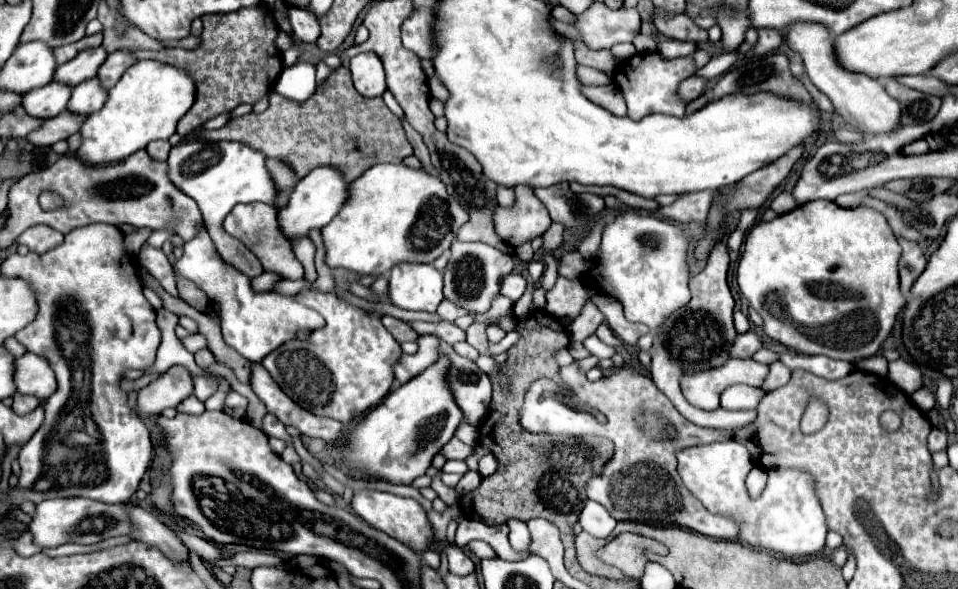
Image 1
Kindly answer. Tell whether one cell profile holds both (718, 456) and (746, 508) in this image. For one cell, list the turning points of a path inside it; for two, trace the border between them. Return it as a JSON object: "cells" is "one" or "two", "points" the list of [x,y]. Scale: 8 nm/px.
{"cells":"one","points":[[715,487]]}

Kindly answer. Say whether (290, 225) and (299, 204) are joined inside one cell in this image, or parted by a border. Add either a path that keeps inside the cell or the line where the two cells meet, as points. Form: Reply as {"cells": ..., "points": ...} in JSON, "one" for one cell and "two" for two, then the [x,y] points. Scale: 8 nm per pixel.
{"cells":"one","points":[[293,215]]}

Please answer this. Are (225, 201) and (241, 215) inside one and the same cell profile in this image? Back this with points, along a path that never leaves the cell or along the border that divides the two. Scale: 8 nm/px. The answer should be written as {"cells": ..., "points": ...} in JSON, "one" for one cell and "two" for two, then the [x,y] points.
{"cells":"two","points":[[262,266],[257,256],[252,251],[249,251],[245,244],[226,234],[222,222],[233,210],[233,207],[238,204],[263,202],[277,206]]}

